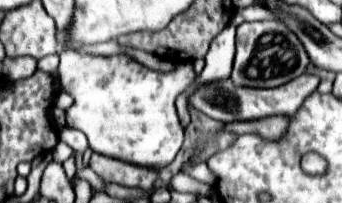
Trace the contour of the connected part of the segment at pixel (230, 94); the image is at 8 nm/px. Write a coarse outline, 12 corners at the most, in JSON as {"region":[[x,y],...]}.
{"region":[[304,73],[276,89],[202,85],[188,103],[232,123],[296,113],[320,85]]}

